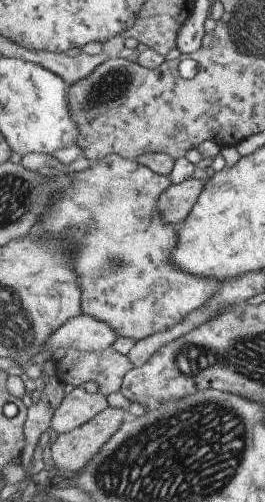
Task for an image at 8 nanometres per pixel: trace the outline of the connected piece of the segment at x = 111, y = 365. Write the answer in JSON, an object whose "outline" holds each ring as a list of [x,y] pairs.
{"outline":[[[115,349],[104,350],[68,350],[67,354],[57,364],[57,377],[65,384],[71,383],[74,387],[83,387],[89,382],[94,382],[106,396],[109,393],[117,393],[122,388],[125,376],[135,368],[129,356],[122,355]]]}

